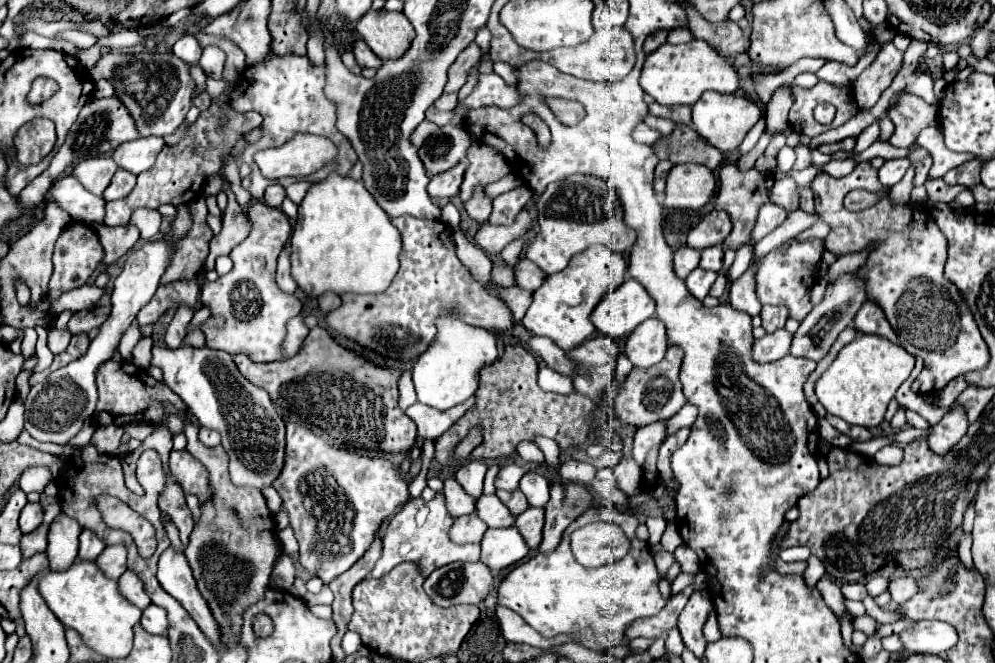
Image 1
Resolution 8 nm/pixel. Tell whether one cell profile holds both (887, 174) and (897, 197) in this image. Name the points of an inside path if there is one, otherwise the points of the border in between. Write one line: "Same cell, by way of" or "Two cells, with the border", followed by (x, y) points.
Two cells, with the border (887, 190), (889, 188), (892, 188), (893, 186), (896, 186), (905, 177), (906, 171), (912, 166)

